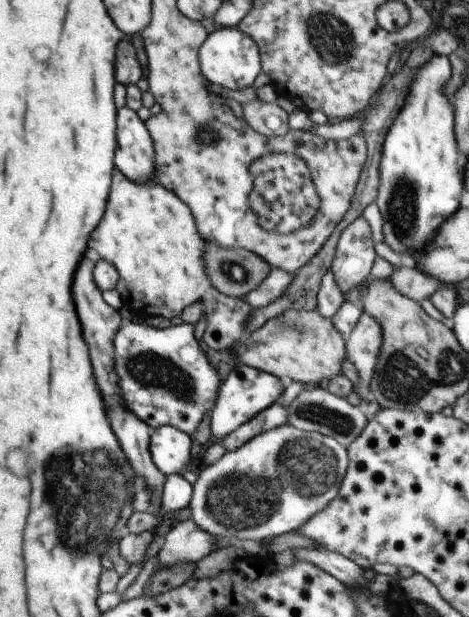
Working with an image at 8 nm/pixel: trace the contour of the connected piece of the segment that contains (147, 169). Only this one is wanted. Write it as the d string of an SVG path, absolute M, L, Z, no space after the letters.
M127 106L117 110L115 165L129 181L155 180L155 149L146 122Z

